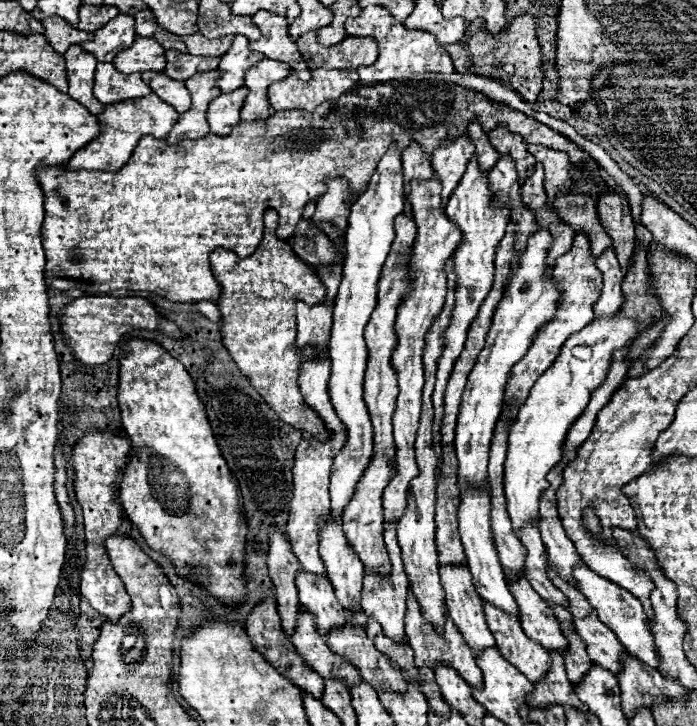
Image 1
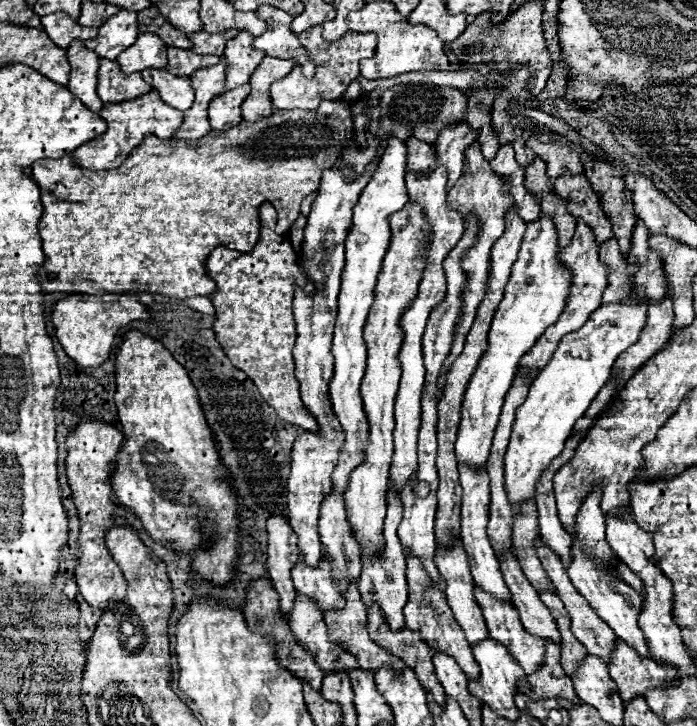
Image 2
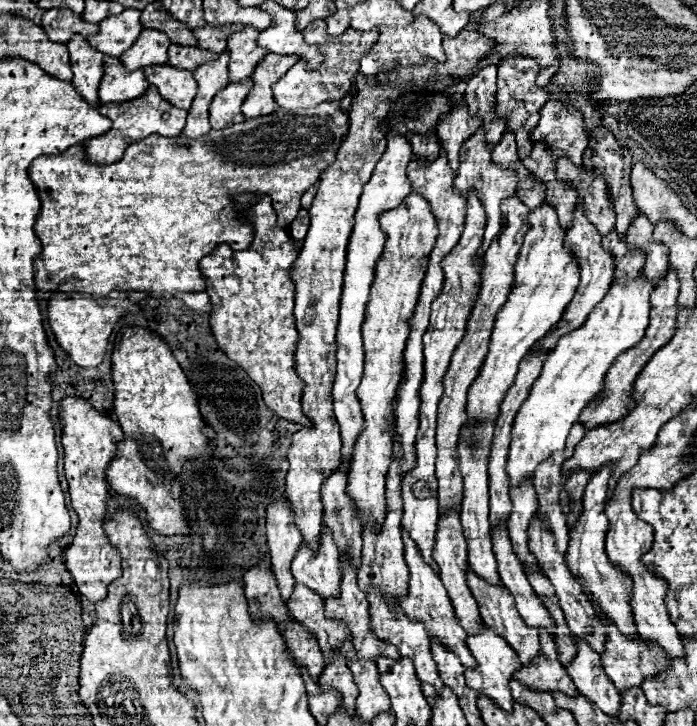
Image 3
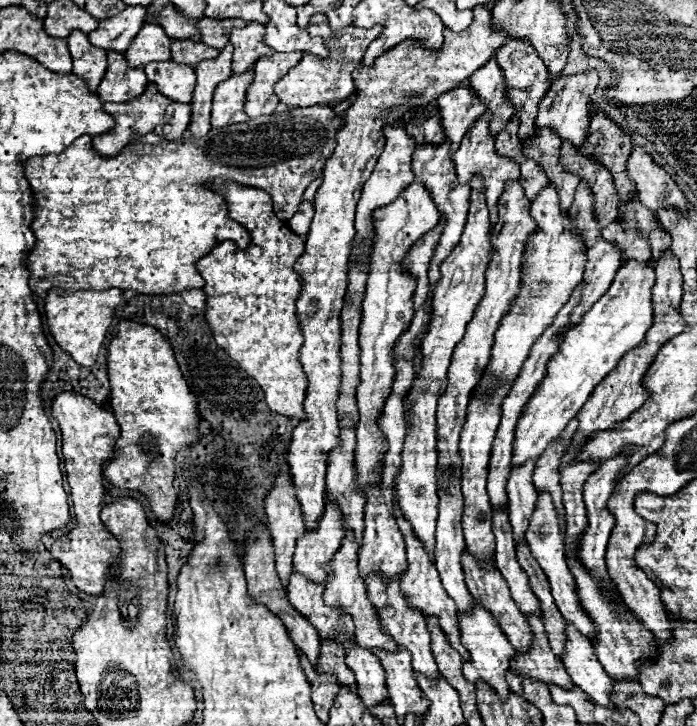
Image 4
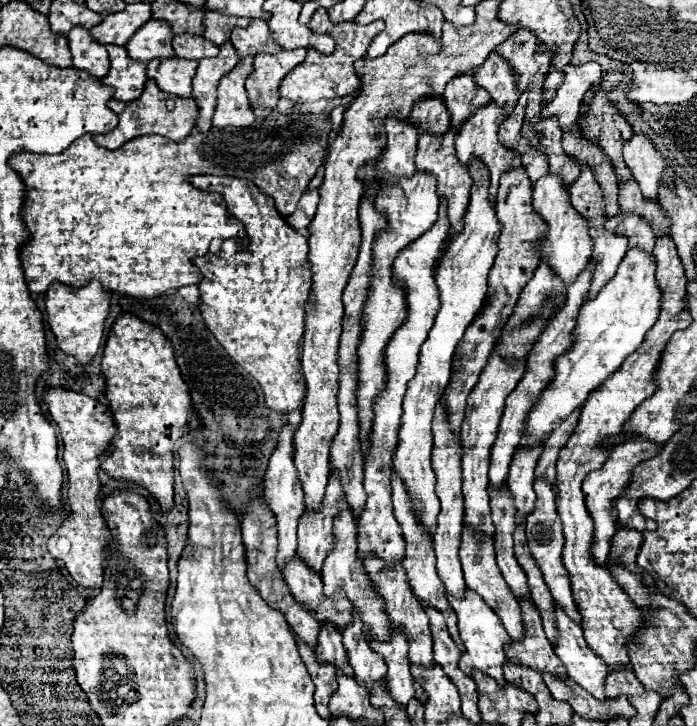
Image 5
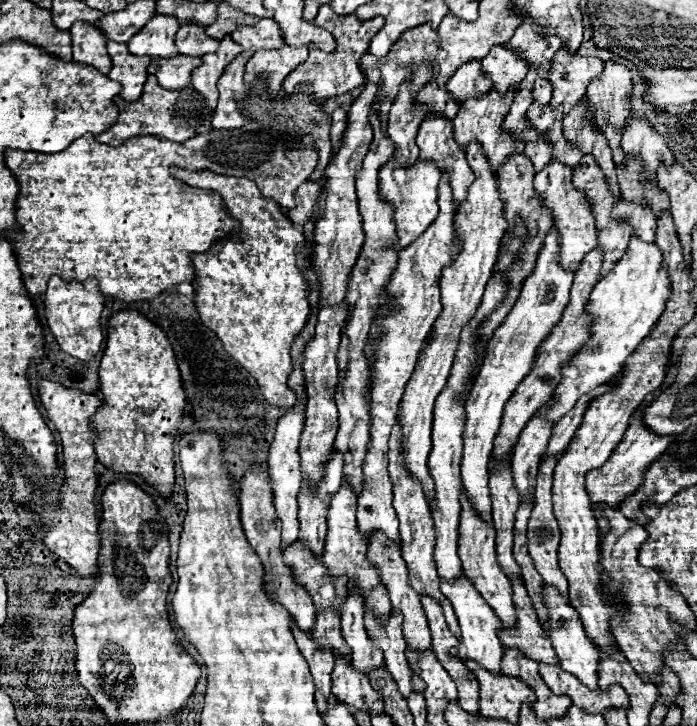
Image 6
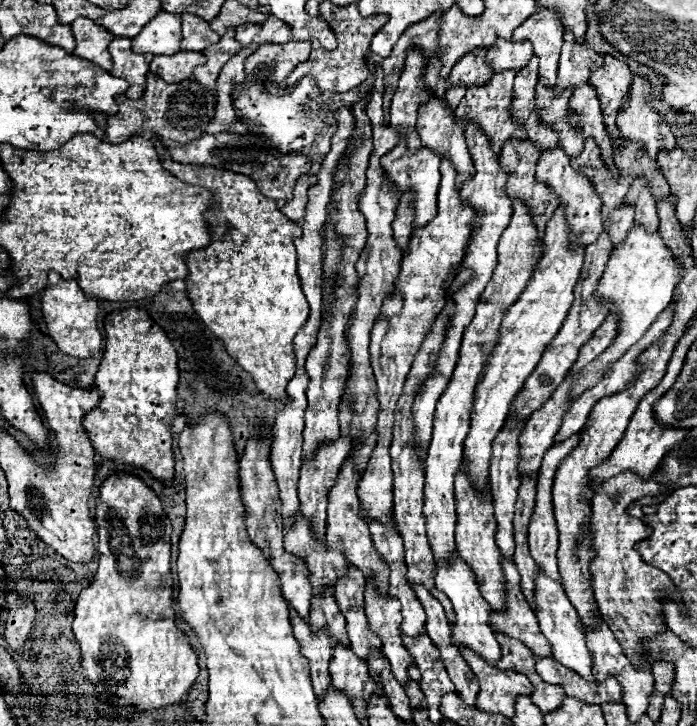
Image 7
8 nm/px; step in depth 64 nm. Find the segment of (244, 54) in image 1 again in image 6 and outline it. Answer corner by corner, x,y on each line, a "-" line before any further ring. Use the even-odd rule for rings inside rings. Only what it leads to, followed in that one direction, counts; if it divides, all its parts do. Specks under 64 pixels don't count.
262,18
256,26
240,26
240,30
232,32
234,42
238,42
244,50
278,50
284,46
284,38
280,26
276,26
274,18

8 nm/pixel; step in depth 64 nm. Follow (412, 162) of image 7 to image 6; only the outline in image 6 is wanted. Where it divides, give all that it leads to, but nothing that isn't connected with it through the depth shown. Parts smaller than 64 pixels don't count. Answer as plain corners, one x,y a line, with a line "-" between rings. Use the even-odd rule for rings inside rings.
392,156
382,168
380,168
380,196
394,204
394,220
396,220
396,232
398,232
398,248
408,246
412,240
416,240
438,216
438,182
440,182
440,170
436,162
430,160
416,160
412,166
394,166
396,156

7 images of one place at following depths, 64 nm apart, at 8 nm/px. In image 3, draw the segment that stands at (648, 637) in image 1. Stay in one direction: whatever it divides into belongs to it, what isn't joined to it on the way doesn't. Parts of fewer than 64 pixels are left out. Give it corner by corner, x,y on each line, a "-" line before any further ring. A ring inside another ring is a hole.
612,464
600,468
586,484
586,492
584,492
584,512
580,516
580,524
576,524
576,528
570,530
570,546
566,552
566,562
570,572
574,574
574,578
594,596
596,604
600,606
600,610
618,626
618,630
626,636
634,636
636,634
636,626
634,626
634,616
632,616
632,608
630,608
630,580
616,570
608,556
606,556
606,548
604,548
604,540
606,540
606,532
608,532
608,518
604,514
604,502
606,502
606,494
608,494
608,480
612,476

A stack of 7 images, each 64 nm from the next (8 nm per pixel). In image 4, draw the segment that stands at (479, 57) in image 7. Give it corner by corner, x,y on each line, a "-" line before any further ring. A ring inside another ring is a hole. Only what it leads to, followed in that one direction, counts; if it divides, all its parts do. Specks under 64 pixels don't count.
462,82
460,86
444,92
436,104
440,106
440,116
444,122
446,138
452,142
452,152
458,148
460,140
468,132
468,128
486,112
486,102
470,90
470,82

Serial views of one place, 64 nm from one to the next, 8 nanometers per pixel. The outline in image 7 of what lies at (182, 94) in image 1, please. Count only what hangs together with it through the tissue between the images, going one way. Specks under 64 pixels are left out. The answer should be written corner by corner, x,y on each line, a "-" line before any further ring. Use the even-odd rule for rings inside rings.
180,50
174,56
154,56
154,60
150,62
150,72
158,74
168,84
174,84
190,78
192,70
204,62
206,58
202,52

